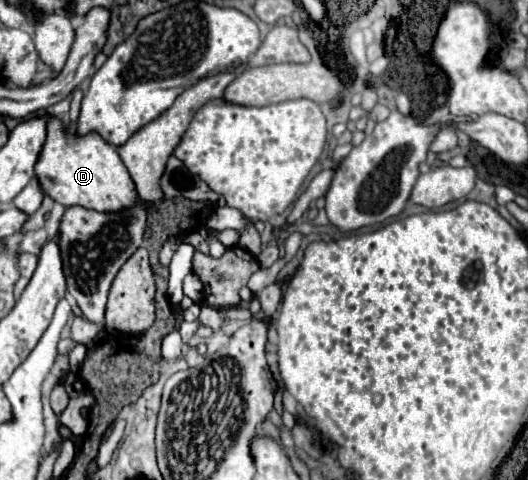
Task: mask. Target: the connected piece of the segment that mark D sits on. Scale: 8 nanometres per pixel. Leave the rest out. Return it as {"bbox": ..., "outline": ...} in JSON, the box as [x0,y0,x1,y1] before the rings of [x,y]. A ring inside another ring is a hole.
{"bbox":[35,118,139,212],"outline":[[[51,118],[47,124],[47,142],[35,166],[35,176],[43,190],[63,206],[83,206],[97,212],[121,212],[139,204],[137,188],[125,168],[115,146],[107,144],[99,134],[67,136],[63,122]]]}

